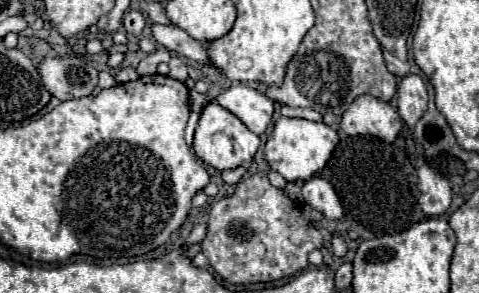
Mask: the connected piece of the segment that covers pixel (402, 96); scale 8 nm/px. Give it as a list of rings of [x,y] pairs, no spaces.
[[[408,74],[398,86],[398,114],[408,124],[414,126],[428,108],[428,92],[420,76]]]

